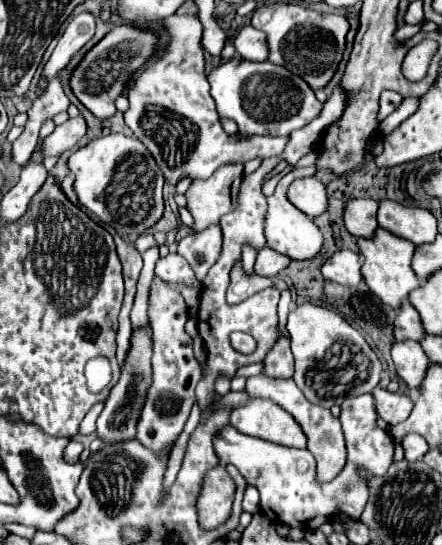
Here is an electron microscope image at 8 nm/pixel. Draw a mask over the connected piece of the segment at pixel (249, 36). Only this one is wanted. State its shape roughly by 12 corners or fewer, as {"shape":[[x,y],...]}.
{"shape":[[244,26],[234,46],[244,60],[268,58],[266,34]]}

